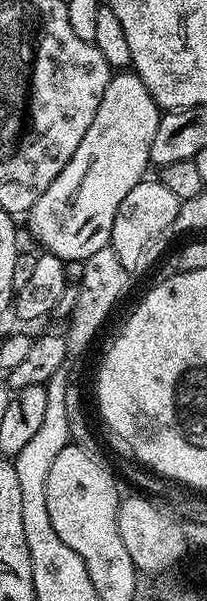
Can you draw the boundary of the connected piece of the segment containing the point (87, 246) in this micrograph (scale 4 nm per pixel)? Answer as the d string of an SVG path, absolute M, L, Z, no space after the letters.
M123 69L112 74L109 85L105 85L105 97L97 105L93 125L81 137L77 153L69 157L69 165L57 173L53 185L37 197L26 216L32 240L39 242L46 254L64 261L84 260L93 257L97 249L109 246L113 217L117 217L121 201L148 174L153 137L160 118L160 107L134 70Z

